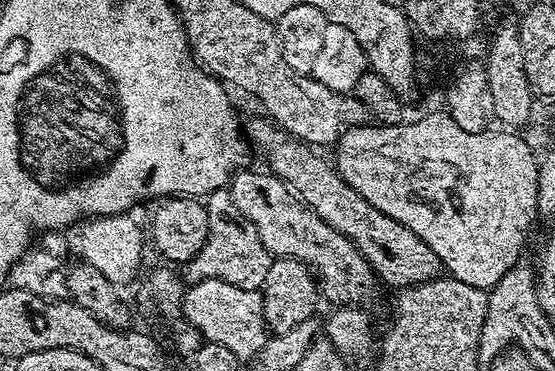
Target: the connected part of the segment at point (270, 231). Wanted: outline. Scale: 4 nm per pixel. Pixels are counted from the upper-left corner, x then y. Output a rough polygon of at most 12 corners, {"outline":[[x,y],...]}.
{"outline":[[240,169],[233,205],[273,257],[296,259],[332,304],[362,304],[377,276],[276,175]]}

